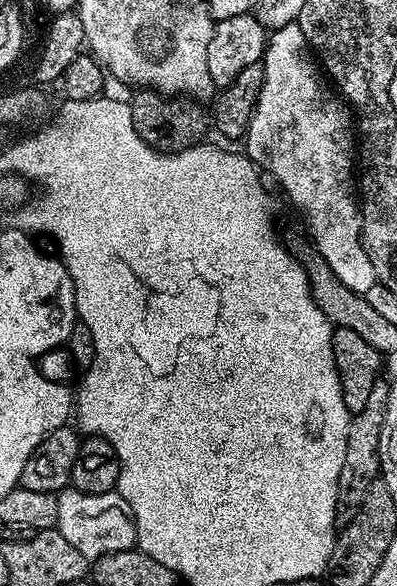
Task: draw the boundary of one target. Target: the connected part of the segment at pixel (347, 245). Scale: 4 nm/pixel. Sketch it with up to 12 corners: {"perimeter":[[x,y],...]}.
{"perimeter":[[297,23],[269,34],[244,144],[352,292],[356,121]]}

